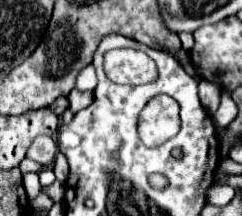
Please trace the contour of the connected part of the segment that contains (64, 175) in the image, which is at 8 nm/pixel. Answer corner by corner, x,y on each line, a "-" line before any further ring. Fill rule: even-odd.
58,153
54,163
54,173
56,179
65,183
69,175
69,165
66,157
62,153

